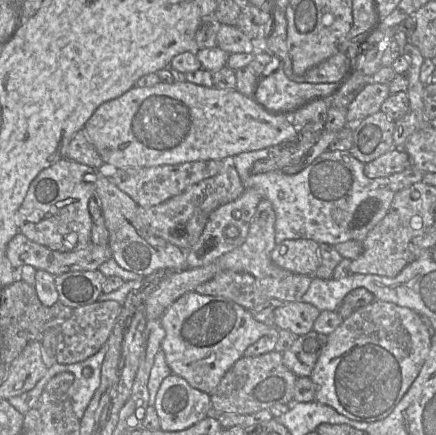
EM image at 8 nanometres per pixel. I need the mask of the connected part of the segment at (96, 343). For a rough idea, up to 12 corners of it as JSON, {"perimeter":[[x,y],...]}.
{"perimeter":[[114,300],[75,308],[60,329],[57,362],[78,363],[106,344]]}

